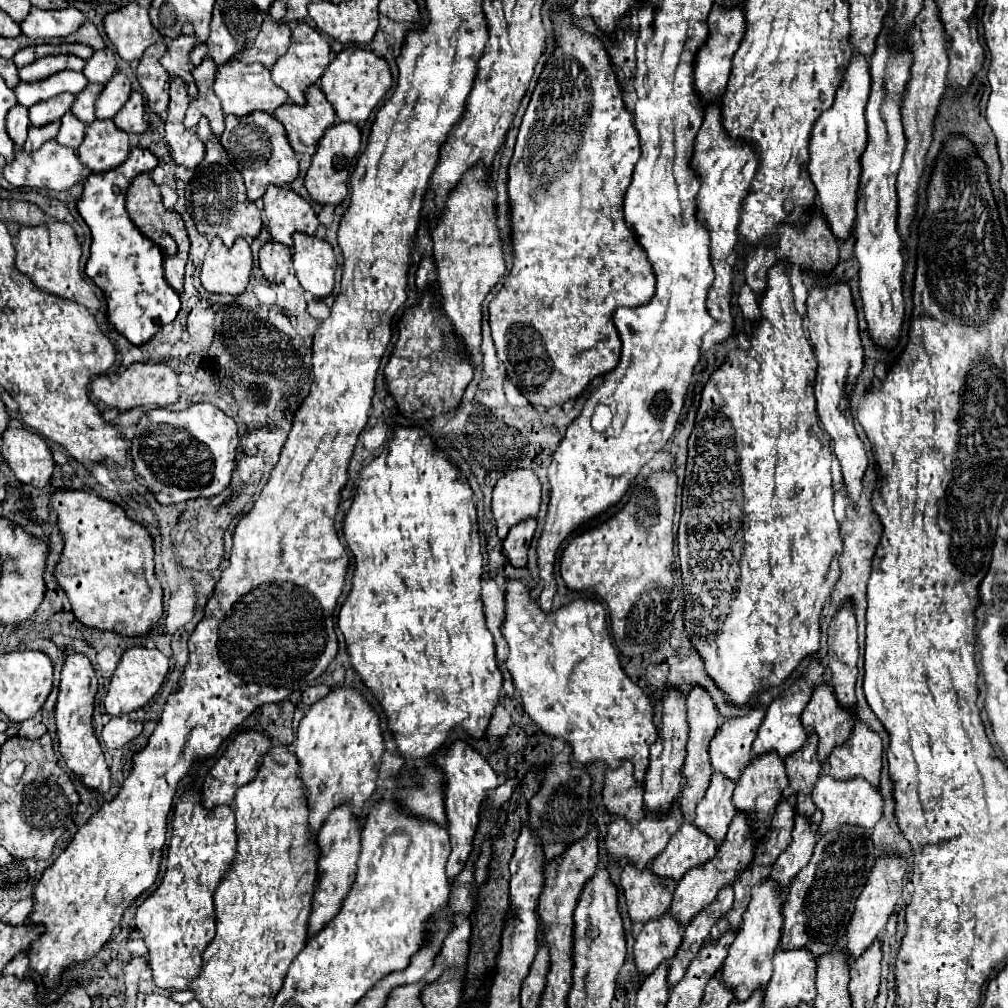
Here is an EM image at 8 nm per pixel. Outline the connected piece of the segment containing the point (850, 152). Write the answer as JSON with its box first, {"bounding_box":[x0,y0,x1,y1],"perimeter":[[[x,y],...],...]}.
{"bounding_box":[809,57,871,241],"perimeter":[[[865,57],[851,59],[847,73],[843,77],[843,85],[837,91],[835,105],[829,111],[823,111],[811,131],[811,161],[809,161],[809,177],[819,191],[819,207],[825,217],[829,229],[839,241],[849,239],[855,227],[857,217],[857,189],[861,177],[861,155],[867,147],[867,119],[865,105],[871,93],[871,77],[869,65]]]}

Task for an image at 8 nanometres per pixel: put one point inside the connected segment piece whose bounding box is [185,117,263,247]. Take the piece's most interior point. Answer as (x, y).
(216, 198)

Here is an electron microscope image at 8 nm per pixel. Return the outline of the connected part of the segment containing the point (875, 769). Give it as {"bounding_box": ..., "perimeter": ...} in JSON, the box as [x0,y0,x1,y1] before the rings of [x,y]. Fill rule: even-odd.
{"bounding_box":[829,723,883,789],"perimeter":[[[857,723],[845,745],[833,749],[829,757],[829,775],[839,781],[863,777],[875,789],[879,789],[883,743],[877,733],[867,725]]]}

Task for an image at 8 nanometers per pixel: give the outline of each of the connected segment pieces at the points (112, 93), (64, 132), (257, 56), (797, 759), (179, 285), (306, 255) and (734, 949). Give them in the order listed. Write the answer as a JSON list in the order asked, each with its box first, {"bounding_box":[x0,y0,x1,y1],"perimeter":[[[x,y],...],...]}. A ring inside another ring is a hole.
[{"bounding_box":[95,73,131,119],"perimeter":[[[115,73],[95,101],[97,119],[111,119],[131,95],[131,81],[123,73]]]},{"bounding_box":[55,113,85,149],"perimeter":[[[65,113],[61,117],[61,129],[59,129],[57,137],[55,137],[57,143],[77,149],[81,145],[83,137],[85,137],[85,123],[79,121],[73,113]]]},{"bounding_box":[237,17,291,67],"perimeter":[[[267,17],[259,29],[255,43],[243,49],[237,59],[243,63],[263,63],[265,67],[273,67],[275,61],[289,49],[289,45],[291,29],[285,23]]]},{"bounding_box":[781,737,823,817],"perimeter":[[[809,737],[807,745],[785,761],[785,769],[787,769],[789,787],[783,791],[781,801],[785,801],[791,795],[797,795],[797,803],[795,803],[797,815],[811,817],[815,813],[811,791],[823,769],[817,761],[817,737]]]},{"bounding_box":[127,173,189,293],"perimeter":[[[147,173],[137,175],[131,181],[129,191],[127,191],[127,211],[129,211],[129,217],[133,219],[133,223],[139,227],[139,231],[161,247],[163,257],[165,257],[165,279],[177,293],[181,293],[183,291],[183,273],[185,273],[185,263],[187,263],[187,253],[189,253],[189,237],[185,231],[183,219],[161,203],[159,187],[151,181],[151,177]]]},{"bounding_box":[293,233,337,299],"perimeter":[[[295,233],[293,237],[293,267],[301,287],[317,299],[325,299],[333,293],[337,259],[333,247],[305,233]]]},{"bounding_box":[719,879,783,1001],"perimeter":[[[771,879],[763,881],[763,885],[757,885],[751,895],[751,903],[747,907],[747,913],[743,915],[743,925],[741,931],[737,933],[735,941],[731,943],[729,957],[725,959],[721,971],[719,971],[719,981],[727,989],[731,989],[735,1001],[745,1001],[751,997],[755,989],[763,989],[773,973],[773,953],[777,951],[779,939],[781,939],[781,927],[783,927],[783,917],[781,917],[781,897],[775,893],[775,885],[771,885]]]}]

